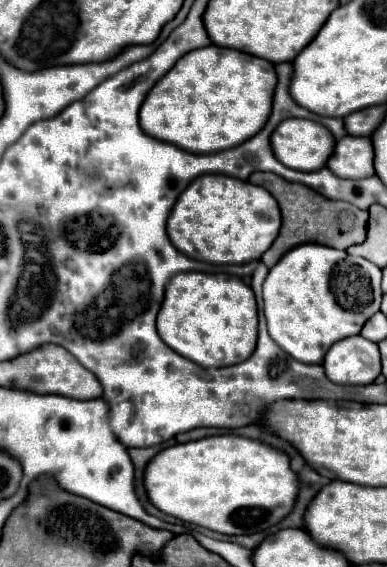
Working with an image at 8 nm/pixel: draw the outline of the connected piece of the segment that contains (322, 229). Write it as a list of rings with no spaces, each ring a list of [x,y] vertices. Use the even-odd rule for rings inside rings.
[[[253,172],[249,176],[249,182],[253,182],[257,186],[265,188],[267,192],[271,192],[273,198],[279,202],[281,216],[283,216],[283,226],[281,226],[281,232],[279,232],[277,240],[261,256],[261,262],[267,268],[277,264],[277,260],[285,252],[289,252],[291,248],[295,248],[299,244],[317,242],[317,244],[325,244],[325,246],[331,246],[331,248],[347,250],[349,246],[365,242],[367,220],[369,220],[369,214],[365,210],[359,210],[359,208],[355,208],[353,204],[347,204],[347,202],[327,200],[325,196],[317,194],[315,190],[311,190],[303,184],[291,184],[291,182],[283,180],[281,176],[273,174],[273,172]]]

